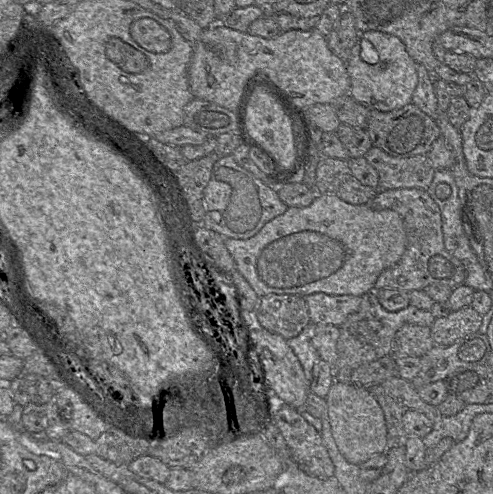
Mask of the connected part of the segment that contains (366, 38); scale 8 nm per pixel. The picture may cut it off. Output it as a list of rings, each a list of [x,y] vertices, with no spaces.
[[[376,30],[360,32],[347,62],[349,94],[370,110],[388,112],[400,109],[412,102],[418,82],[416,65],[398,37]]]

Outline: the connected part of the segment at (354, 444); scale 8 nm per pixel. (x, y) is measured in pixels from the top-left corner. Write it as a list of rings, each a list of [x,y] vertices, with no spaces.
[[[334,381],[325,399],[334,441],[349,463],[361,465],[372,456],[387,451],[388,434],[384,413],[368,388],[354,383]]]

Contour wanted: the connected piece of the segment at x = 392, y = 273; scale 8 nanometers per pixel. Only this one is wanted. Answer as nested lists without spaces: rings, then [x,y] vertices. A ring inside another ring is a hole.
[[[418,188],[378,190],[369,206],[374,210],[390,209],[397,212],[403,219],[406,232],[405,252],[395,265],[379,275],[374,292],[391,288],[409,293],[415,290],[423,290],[429,285],[442,285],[455,289],[464,284],[465,267],[460,260],[446,250],[441,213],[438,205],[426,190]]]

